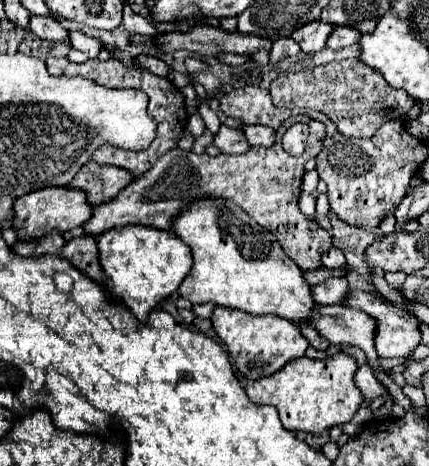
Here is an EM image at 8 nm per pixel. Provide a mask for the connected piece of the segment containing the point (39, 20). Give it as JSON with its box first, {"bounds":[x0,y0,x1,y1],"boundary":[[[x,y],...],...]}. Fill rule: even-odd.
{"bounds":[30,16,68,42],"boundary":[[[30,16],[30,30],[50,42],[68,42],[68,30],[50,16]]]}

